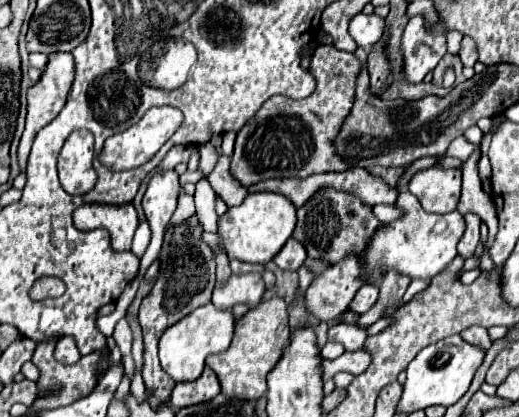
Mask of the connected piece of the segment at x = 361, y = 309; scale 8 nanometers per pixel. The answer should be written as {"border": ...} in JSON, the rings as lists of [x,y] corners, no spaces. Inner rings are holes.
{"border":[[[364,285],[356,293],[349,309],[362,314],[368,311],[376,302],[379,294],[377,285]]]}

